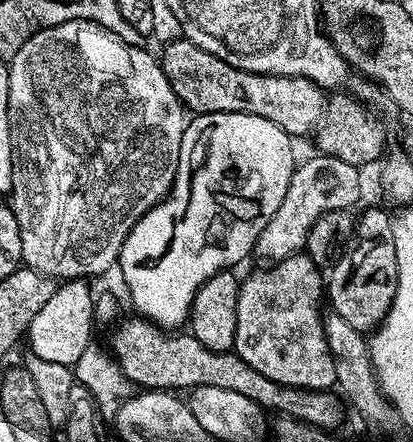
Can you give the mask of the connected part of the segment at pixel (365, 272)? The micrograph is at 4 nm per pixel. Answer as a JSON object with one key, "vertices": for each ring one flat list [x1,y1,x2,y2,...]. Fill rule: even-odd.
{"vertices":[[383,210,358,215,353,237,346,243,325,278,325,298,341,320,364,332,382,324,397,290,397,248,393,244,393,218]]}

